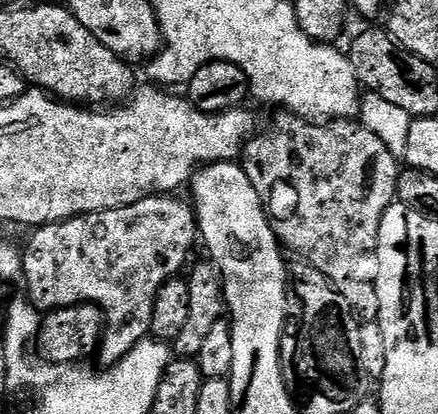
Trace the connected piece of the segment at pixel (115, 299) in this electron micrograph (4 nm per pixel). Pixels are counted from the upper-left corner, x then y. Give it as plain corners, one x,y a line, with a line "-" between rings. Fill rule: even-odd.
156,196
146,198
137,204
129,204
125,208
113,208
105,212
93,212
92,214
78,214
76,218
64,218
61,222
49,222
45,226
40,226
34,231
35,234
28,240
27,246
22,247
23,252
23,282
25,283
25,293
30,298
31,303
35,305
36,310
40,312
50,312
57,309
65,309
67,306
75,306
79,303
91,303
99,307
103,313
104,328
102,341
99,343
97,358
100,358
104,367
113,366
121,361
141,341
142,338
151,334
151,321
153,320
153,304
159,289
176,277
179,270
187,262
187,257
191,254
195,242
197,246
197,223
195,221
195,212
190,201
182,202
179,196

